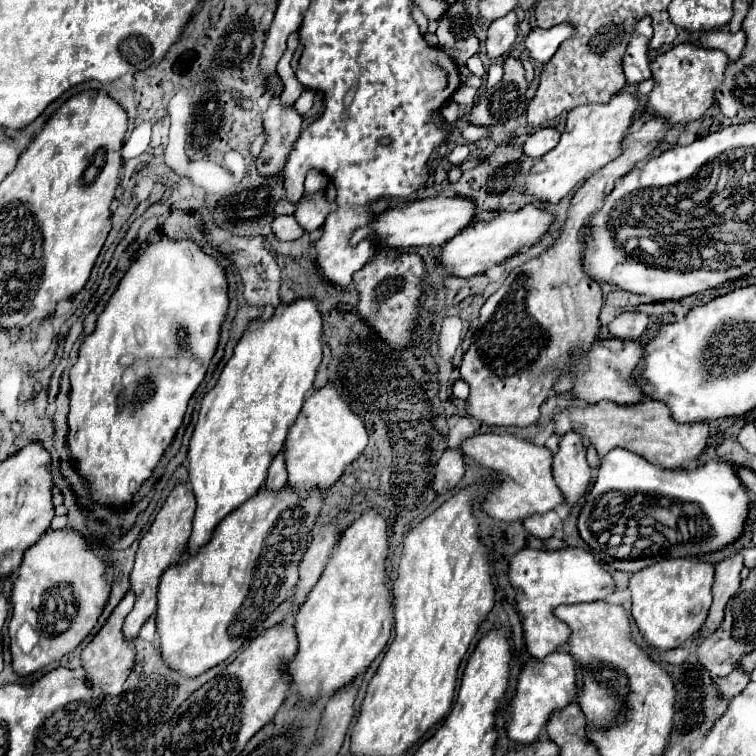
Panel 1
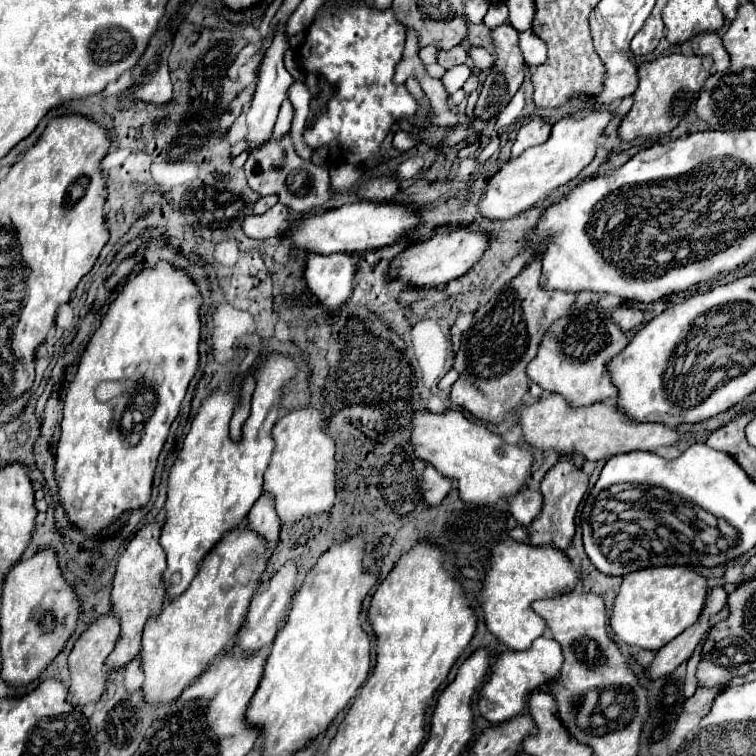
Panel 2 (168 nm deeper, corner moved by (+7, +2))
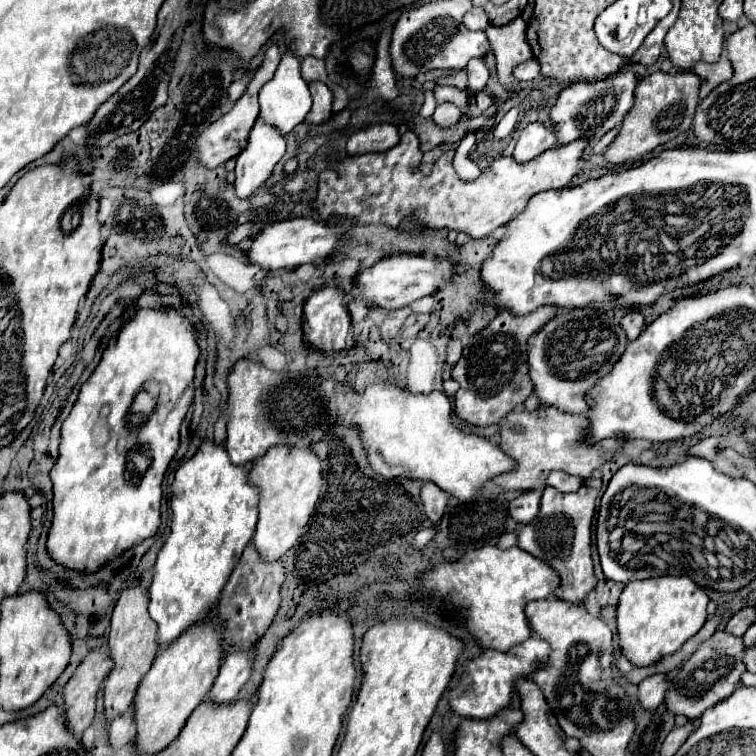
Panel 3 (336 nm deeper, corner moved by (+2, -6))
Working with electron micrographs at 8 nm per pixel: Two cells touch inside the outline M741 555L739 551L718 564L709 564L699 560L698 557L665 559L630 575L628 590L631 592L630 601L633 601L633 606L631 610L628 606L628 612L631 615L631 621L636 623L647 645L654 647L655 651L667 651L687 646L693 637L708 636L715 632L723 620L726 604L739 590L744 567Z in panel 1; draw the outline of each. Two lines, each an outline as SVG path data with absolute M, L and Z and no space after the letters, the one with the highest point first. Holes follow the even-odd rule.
M741 552L725 558L722 562L714 564L715 582L712 588L712 606L709 615L701 627L699 635L711 635L720 626L724 617L724 608L735 592L739 590L741 572L743 570L743 556Z
M682 557L682 558L673 558L665 559L651 564L648 568L643 568L643 570L633 573L630 575L630 580L628 584L628 590L631 592L630 601L633 601L633 606L628 606L629 615L631 615L631 621L636 623L636 626L639 628L644 640L647 642L647 645L654 647L655 651L667 651L675 648L680 648L687 646L693 637L699 636L701 627L705 623L707 615L709 615L709 609L712 606L712 588L715 582L715 568L714 564L709 564L709 562L704 562L699 560L698 557Z

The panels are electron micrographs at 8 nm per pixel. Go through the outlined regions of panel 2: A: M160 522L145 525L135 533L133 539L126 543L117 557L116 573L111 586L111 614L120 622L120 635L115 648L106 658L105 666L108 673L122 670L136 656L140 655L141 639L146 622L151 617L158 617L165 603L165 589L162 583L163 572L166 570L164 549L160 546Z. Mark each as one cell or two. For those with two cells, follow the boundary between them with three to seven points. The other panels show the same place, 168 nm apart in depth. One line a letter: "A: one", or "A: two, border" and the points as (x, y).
A: one

